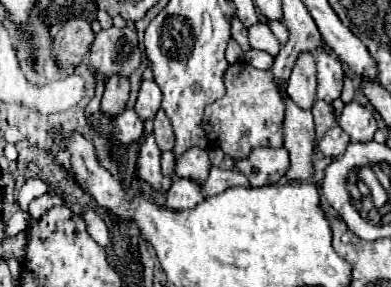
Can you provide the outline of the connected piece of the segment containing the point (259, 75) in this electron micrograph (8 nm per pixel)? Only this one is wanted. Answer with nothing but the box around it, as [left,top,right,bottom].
[203,62,283,160]

